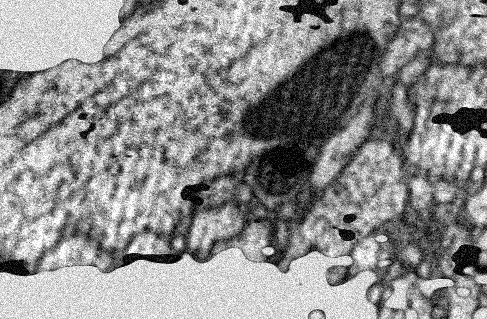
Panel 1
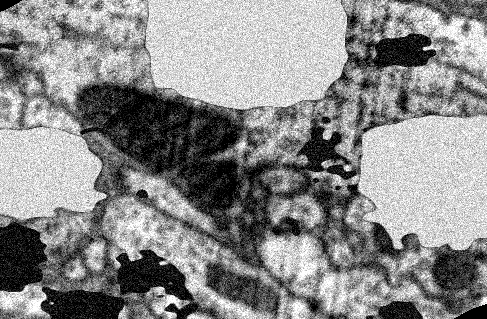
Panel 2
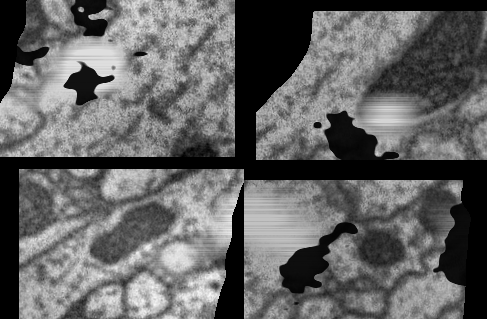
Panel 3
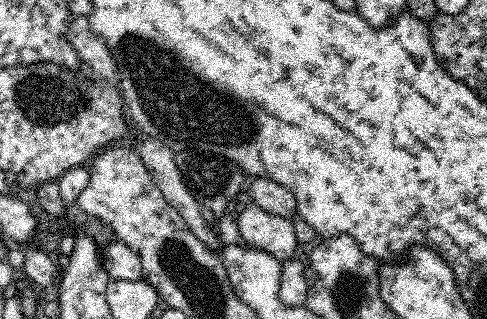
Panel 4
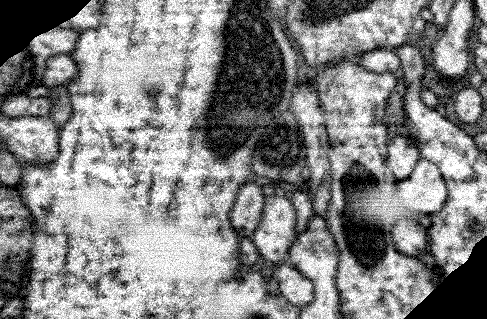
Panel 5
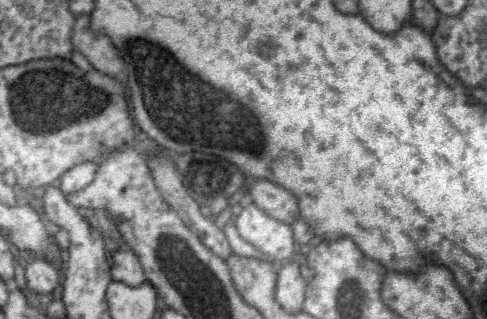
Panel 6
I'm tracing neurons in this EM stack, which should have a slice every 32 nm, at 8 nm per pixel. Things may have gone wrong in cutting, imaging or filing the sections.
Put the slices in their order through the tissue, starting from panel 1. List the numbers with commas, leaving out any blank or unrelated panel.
1, 2, 3, 4, 5, 6

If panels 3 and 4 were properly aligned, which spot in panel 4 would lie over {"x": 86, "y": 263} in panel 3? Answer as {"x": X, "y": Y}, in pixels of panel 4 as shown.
{"x": 157, "y": 237}

